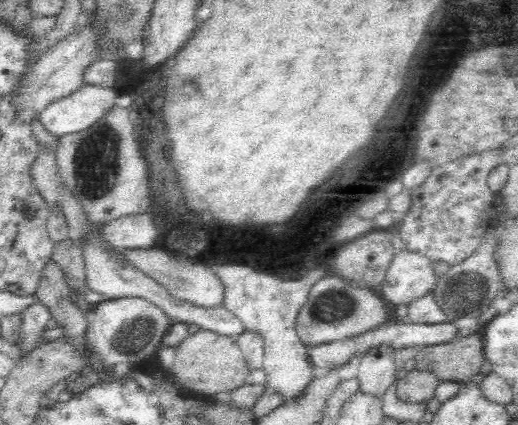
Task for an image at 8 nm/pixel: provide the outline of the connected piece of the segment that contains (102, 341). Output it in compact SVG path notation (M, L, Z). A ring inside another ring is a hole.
M125 297L115 301L103 301L93 305L89 312L87 339L91 349L105 364L119 362L137 363L143 361L161 347L160 341L167 328L177 320L173 320L157 306L139 297Z

